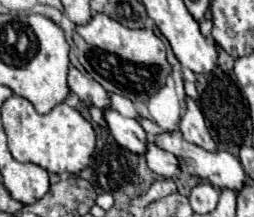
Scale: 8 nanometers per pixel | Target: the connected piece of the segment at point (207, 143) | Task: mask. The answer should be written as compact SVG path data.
M186 98L186 114L182 116L178 128L180 128L182 136L188 142L192 142L192 144L196 144L196 146L200 146L200 148L204 148L208 152L216 152L218 150L216 142L212 140L212 136L210 136L210 132L206 128L206 122L204 122L204 116L202 116L200 108L190 98Z

